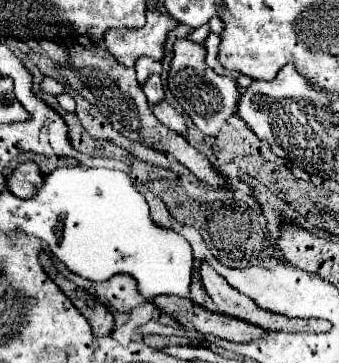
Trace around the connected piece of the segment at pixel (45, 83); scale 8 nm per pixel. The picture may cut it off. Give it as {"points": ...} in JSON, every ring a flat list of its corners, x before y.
{"points":[[47,76,41,80,41,90,43,90,43,92,47,92,47,94,53,94,53,96,59,96,59,94,63,94,63,92,65,92,63,84,59,84,57,80,47,78]]}

